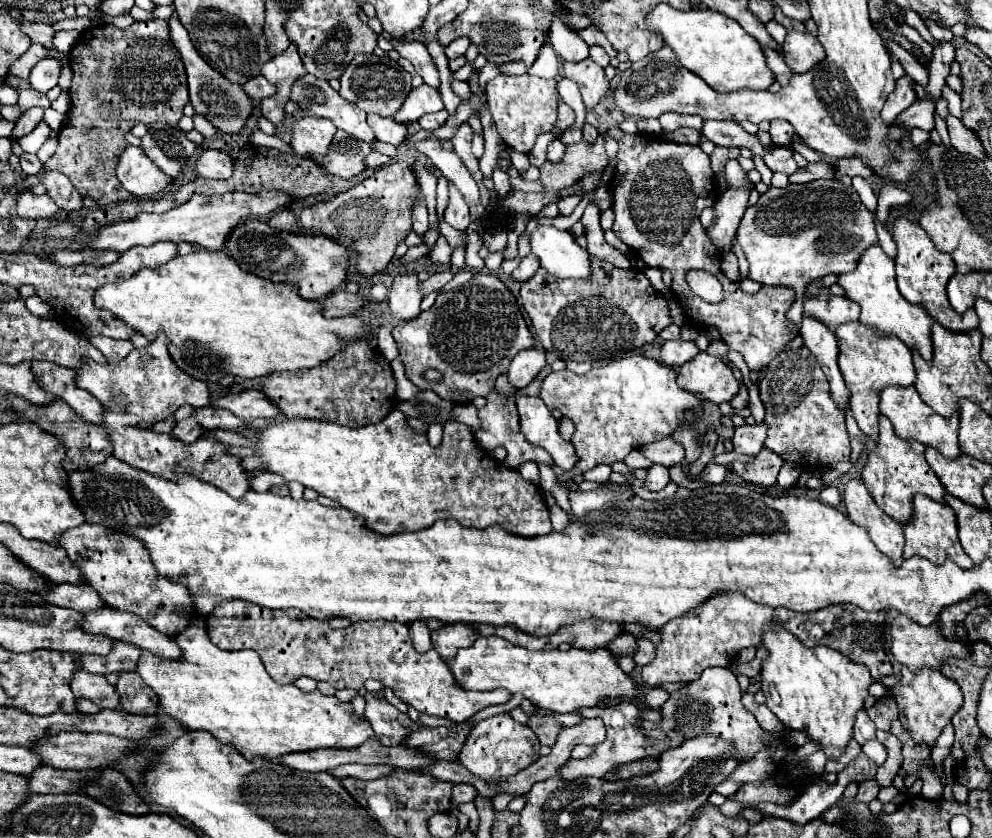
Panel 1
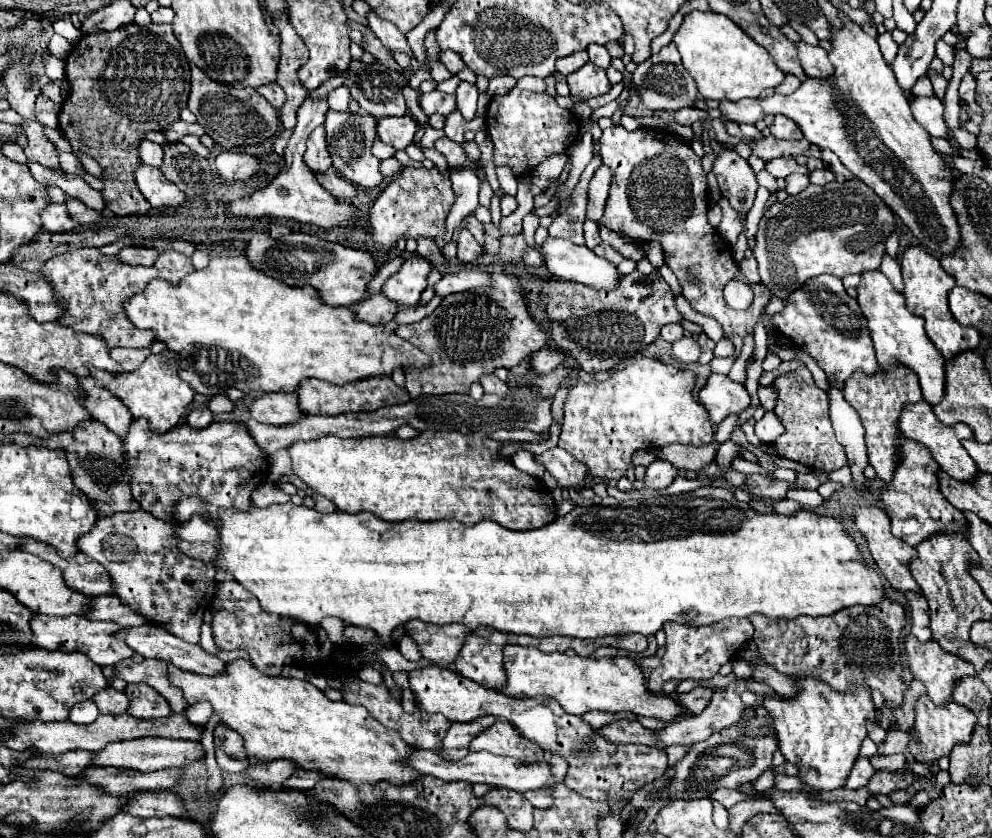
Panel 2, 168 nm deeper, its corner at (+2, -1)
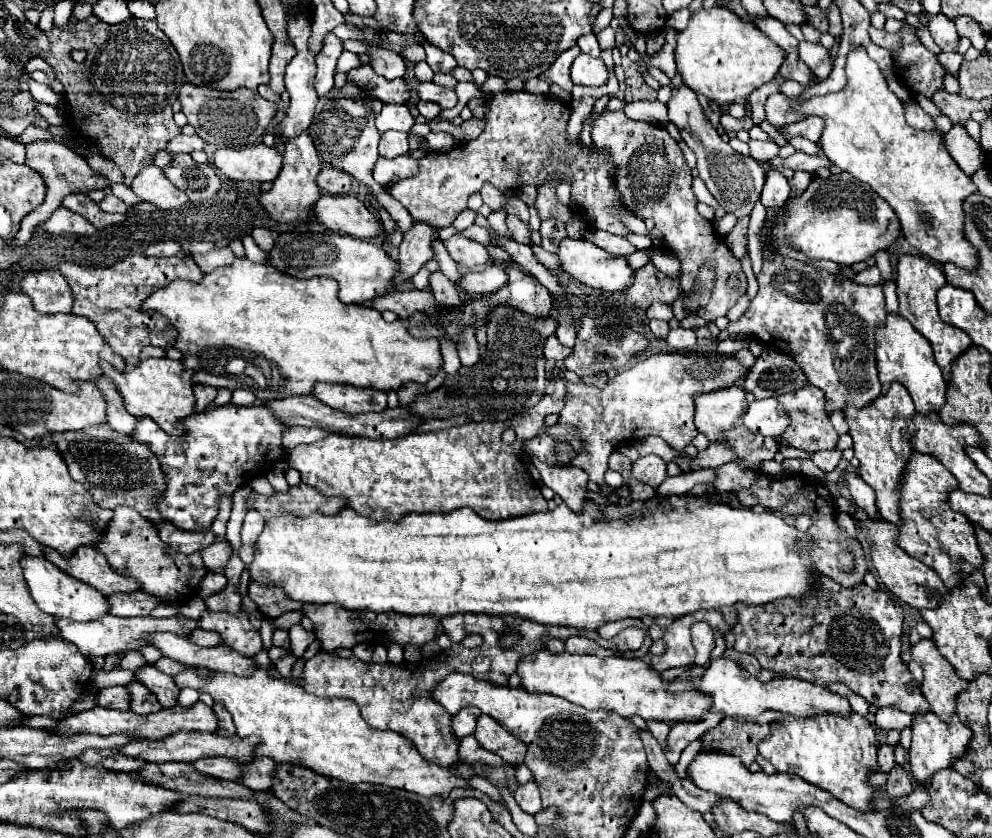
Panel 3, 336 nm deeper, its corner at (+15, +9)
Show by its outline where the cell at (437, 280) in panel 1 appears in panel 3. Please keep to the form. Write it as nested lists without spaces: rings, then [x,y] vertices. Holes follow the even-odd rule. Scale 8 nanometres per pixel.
[[[490,263],[486,265],[482,271],[478,273],[464,273],[460,285],[476,295],[490,295],[496,293],[498,289],[502,289],[508,283],[508,275],[504,271],[502,265]]]

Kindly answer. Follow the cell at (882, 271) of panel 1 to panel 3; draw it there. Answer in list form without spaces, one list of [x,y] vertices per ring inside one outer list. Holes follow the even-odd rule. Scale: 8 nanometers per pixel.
[[[888,315],[886,325],[880,327],[876,333],[878,349],[876,349],[876,361],[878,361],[878,373],[882,383],[882,393],[890,389],[894,381],[902,383],[920,415],[930,415],[940,411],[940,407],[946,403],[946,381],[942,377],[940,367],[936,367],[932,347],[930,343],[900,315]]]

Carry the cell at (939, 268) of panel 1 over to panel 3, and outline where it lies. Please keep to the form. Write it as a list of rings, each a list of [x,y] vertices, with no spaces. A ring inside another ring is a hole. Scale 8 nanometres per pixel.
[[[902,255],[898,261],[896,273],[898,273],[898,281],[896,281],[898,289],[896,291],[898,291],[898,299],[900,299],[900,315],[906,321],[910,321],[912,327],[930,341],[934,355],[936,355],[936,363],[940,365],[944,379],[950,381],[952,363],[972,345],[972,339],[968,339],[968,335],[964,335],[964,331],[956,331],[956,327],[948,327],[948,323],[942,323],[942,319],[938,317],[936,291],[946,285],[946,277],[938,265],[934,265],[926,257],[918,257],[918,255]]]

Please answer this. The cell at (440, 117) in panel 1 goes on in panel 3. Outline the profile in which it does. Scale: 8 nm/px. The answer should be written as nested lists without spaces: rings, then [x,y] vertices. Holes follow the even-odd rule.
[[[418,101],[418,111],[420,111],[420,115],[424,115],[426,119],[436,119],[438,117],[438,113],[442,111],[436,103],[432,103],[432,101]]]

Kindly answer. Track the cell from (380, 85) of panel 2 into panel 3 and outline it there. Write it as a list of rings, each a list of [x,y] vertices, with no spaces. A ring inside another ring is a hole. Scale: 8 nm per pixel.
[[[362,65],[358,69],[348,71],[348,81],[356,83],[358,87],[362,87],[362,91],[380,99],[382,103],[406,105],[410,101],[410,87],[406,79],[388,81],[382,75],[378,75],[370,65]]]

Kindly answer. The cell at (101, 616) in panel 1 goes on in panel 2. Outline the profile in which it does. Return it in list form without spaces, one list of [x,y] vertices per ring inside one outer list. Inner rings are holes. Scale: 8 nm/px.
[[[139,625],[139,627],[129,627],[125,631],[117,631],[113,633],[115,639],[125,641],[135,653],[139,653],[141,657],[151,657],[151,659],[161,659],[167,663],[173,663],[175,667],[183,669],[183,671],[193,671],[199,675],[217,675],[223,671],[223,661],[217,659],[215,655],[205,653],[199,645],[189,645],[185,641],[181,641],[179,637],[173,637],[173,633],[161,629],[159,625]]]

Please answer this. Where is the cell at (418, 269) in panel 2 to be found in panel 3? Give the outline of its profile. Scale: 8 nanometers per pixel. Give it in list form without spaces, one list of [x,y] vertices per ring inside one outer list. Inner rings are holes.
[[[414,221],[410,231],[404,233],[404,241],[398,247],[398,259],[396,263],[400,265],[400,273],[394,281],[394,285],[412,279],[420,267],[434,257],[432,241],[438,239],[438,229],[432,227],[426,221]]]

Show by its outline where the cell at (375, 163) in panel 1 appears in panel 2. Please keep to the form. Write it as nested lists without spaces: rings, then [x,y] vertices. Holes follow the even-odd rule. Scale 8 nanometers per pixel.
[[[395,157],[383,159],[383,161],[381,161],[381,167],[379,167],[379,171],[381,171],[383,177],[393,177],[393,175],[397,175],[401,169],[403,169],[403,165],[401,165]]]

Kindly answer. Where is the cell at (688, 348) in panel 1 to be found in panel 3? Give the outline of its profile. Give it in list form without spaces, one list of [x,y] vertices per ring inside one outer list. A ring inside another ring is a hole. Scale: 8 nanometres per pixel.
[[[672,329],[666,337],[668,345],[676,351],[686,351],[686,349],[692,349],[696,345],[696,335],[694,335],[694,329]]]

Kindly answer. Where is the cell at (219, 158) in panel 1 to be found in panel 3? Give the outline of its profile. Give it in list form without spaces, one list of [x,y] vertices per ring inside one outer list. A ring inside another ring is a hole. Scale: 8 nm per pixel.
[[[264,143],[244,149],[218,149],[214,165],[234,181],[274,181],[282,169],[282,153]]]

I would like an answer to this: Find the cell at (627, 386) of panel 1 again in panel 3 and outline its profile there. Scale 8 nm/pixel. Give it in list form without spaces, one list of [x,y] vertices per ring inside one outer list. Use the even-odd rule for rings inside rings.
[[[710,343],[706,347],[694,349],[688,355],[684,353],[666,353],[666,355],[652,355],[646,357],[644,361],[636,363],[636,367],[620,371],[614,379],[608,381],[608,385],[604,389],[596,389],[592,385],[586,383],[568,383],[568,397],[566,397],[566,405],[564,411],[560,411],[560,423],[568,423],[574,425],[576,431],[580,433],[582,447],[586,447],[584,453],[580,453],[578,457],[572,459],[572,463],[580,469],[584,469],[590,477],[590,481],[594,481],[596,485],[600,485],[600,491],[604,495],[612,493],[612,489],[604,483],[604,473],[608,471],[608,457],[612,451],[620,448],[626,443],[635,443],[642,437],[648,435],[658,435],[662,437],[668,445],[672,445],[672,449],[676,451],[684,451],[684,447],[698,435],[696,427],[694,427],[694,397],[700,393],[712,393],[718,389],[726,389],[736,385],[740,379],[744,379],[748,375],[750,369],[746,369],[740,361],[736,361],[732,355],[722,355],[716,351],[716,345]]]

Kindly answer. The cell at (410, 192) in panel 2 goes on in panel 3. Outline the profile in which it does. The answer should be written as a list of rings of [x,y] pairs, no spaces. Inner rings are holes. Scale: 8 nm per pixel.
[[[504,91],[490,99],[486,127],[478,139],[456,145],[448,153],[430,153],[420,159],[418,177],[400,179],[388,185],[390,195],[408,209],[412,219],[428,221],[438,229],[450,227],[468,207],[468,197],[480,193],[484,183],[504,193],[518,191],[524,185],[542,187],[552,177],[558,177],[572,185],[572,199],[580,207],[580,221],[612,235],[624,237],[630,233],[618,219],[626,205],[616,191],[616,163],[594,145],[584,147],[580,139],[578,143],[570,143],[566,133],[570,119],[568,105],[550,95],[534,95],[528,91]]]

